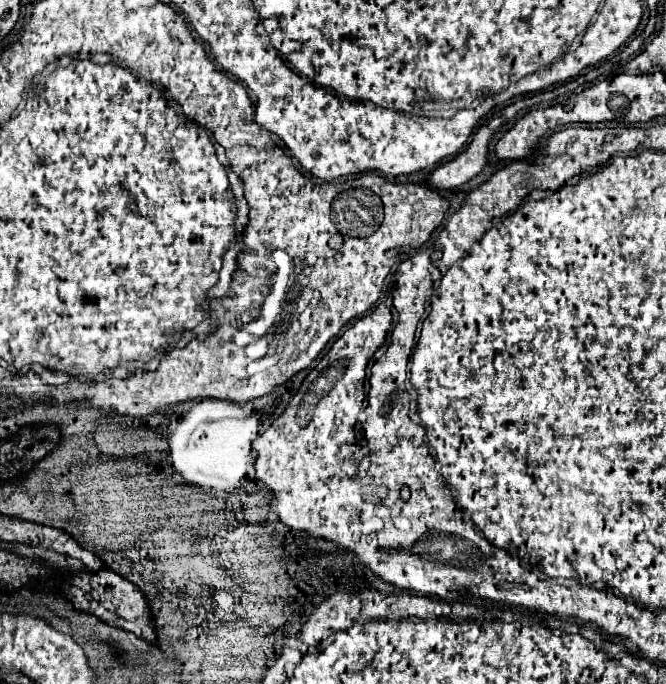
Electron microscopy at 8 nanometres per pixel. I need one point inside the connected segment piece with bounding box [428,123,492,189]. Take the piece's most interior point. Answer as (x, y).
(465, 165)

